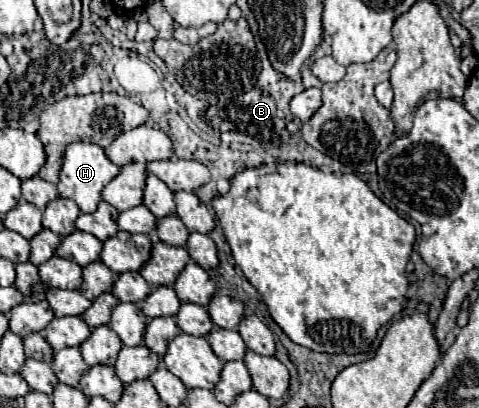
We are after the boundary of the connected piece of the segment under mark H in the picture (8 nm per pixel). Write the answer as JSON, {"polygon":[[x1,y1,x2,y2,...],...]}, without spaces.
{"polygon":[[87,141,71,143,71,145,67,145,67,151,63,155,63,169,61,169,61,177,57,183,59,195,73,199,83,213,93,213,97,209,97,205,101,203,101,191,113,177,119,175,119,171,121,169,107,159,105,151,99,145,87,143]]}

